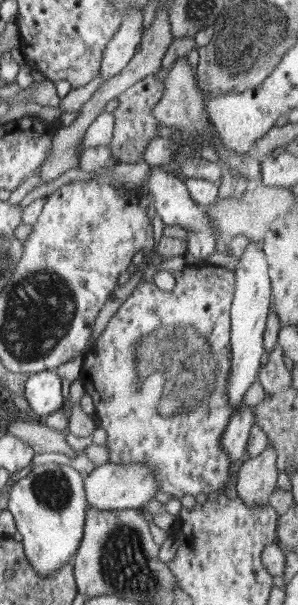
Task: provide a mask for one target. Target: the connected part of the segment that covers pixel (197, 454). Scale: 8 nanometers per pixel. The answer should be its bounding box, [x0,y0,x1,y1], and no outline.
[79,263,235,499]

